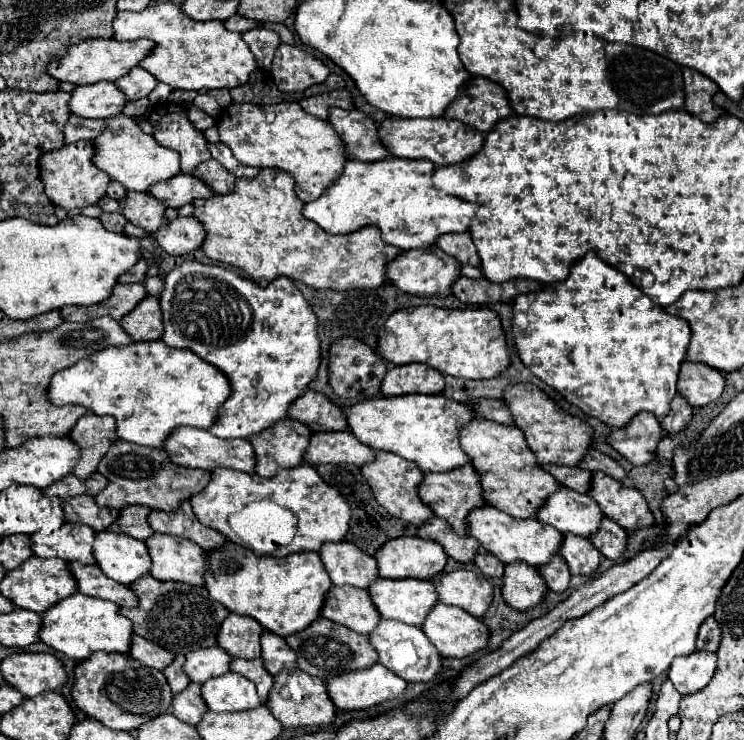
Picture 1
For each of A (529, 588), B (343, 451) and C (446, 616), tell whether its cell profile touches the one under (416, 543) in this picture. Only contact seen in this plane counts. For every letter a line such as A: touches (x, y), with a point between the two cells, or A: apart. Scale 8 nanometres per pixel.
A: apart
B: apart
C: apart

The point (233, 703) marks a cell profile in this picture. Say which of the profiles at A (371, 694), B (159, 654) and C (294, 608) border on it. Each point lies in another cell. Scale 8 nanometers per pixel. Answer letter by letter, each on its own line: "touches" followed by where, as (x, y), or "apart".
A: apart
B: apart
C: apart

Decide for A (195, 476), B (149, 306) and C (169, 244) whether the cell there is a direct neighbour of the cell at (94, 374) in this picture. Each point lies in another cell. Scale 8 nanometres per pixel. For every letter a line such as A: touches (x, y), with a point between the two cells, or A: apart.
A: touches (140, 445)
B: touches (147, 340)
C: apart

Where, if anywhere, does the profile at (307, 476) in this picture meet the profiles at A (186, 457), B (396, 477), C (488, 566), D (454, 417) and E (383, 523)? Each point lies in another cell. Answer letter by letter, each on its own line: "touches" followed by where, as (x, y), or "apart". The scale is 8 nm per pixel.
A: touches (233, 469)
B: apart
C: apart
D: apart
E: touches (341, 494)

